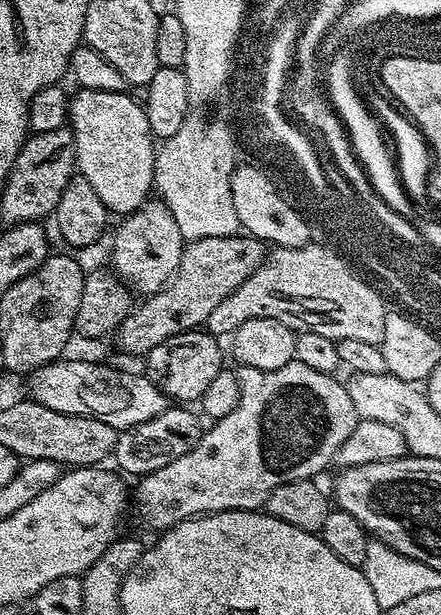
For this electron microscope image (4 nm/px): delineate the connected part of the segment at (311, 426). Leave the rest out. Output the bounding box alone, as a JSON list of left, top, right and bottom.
[138,360,361,531]

